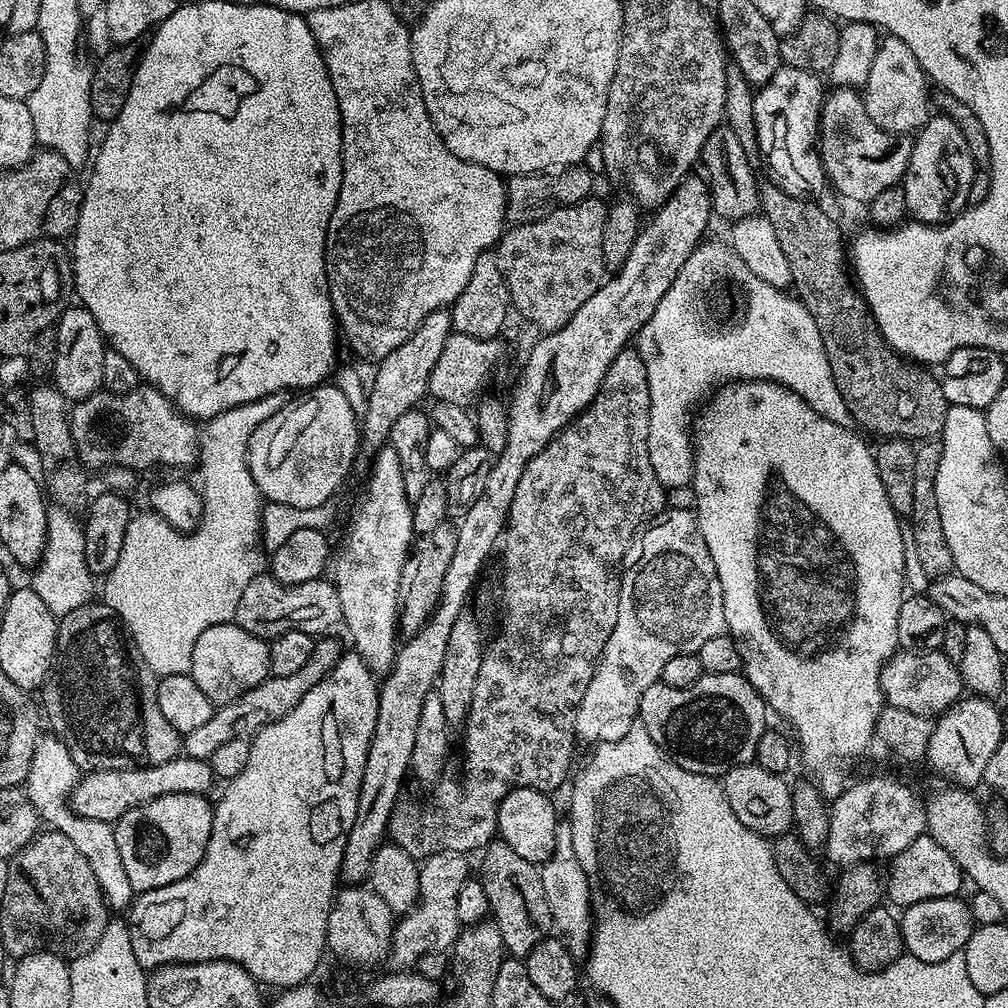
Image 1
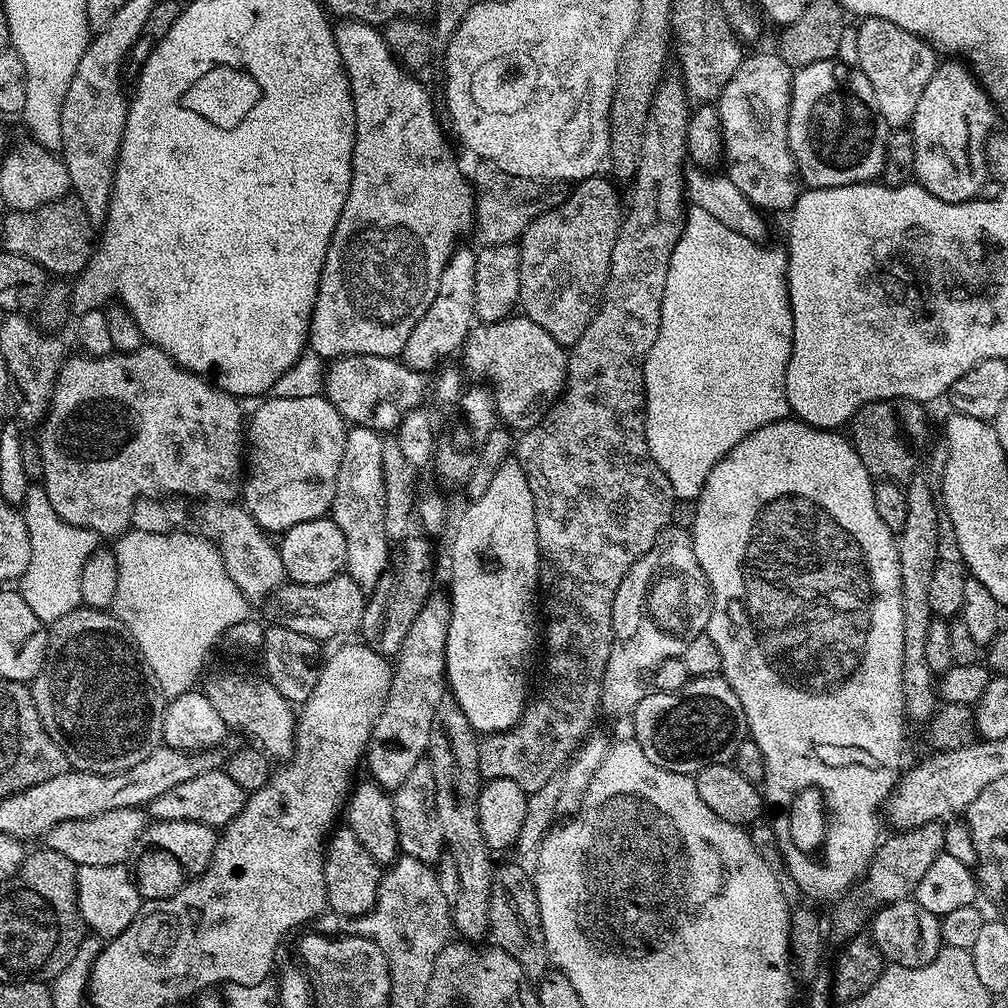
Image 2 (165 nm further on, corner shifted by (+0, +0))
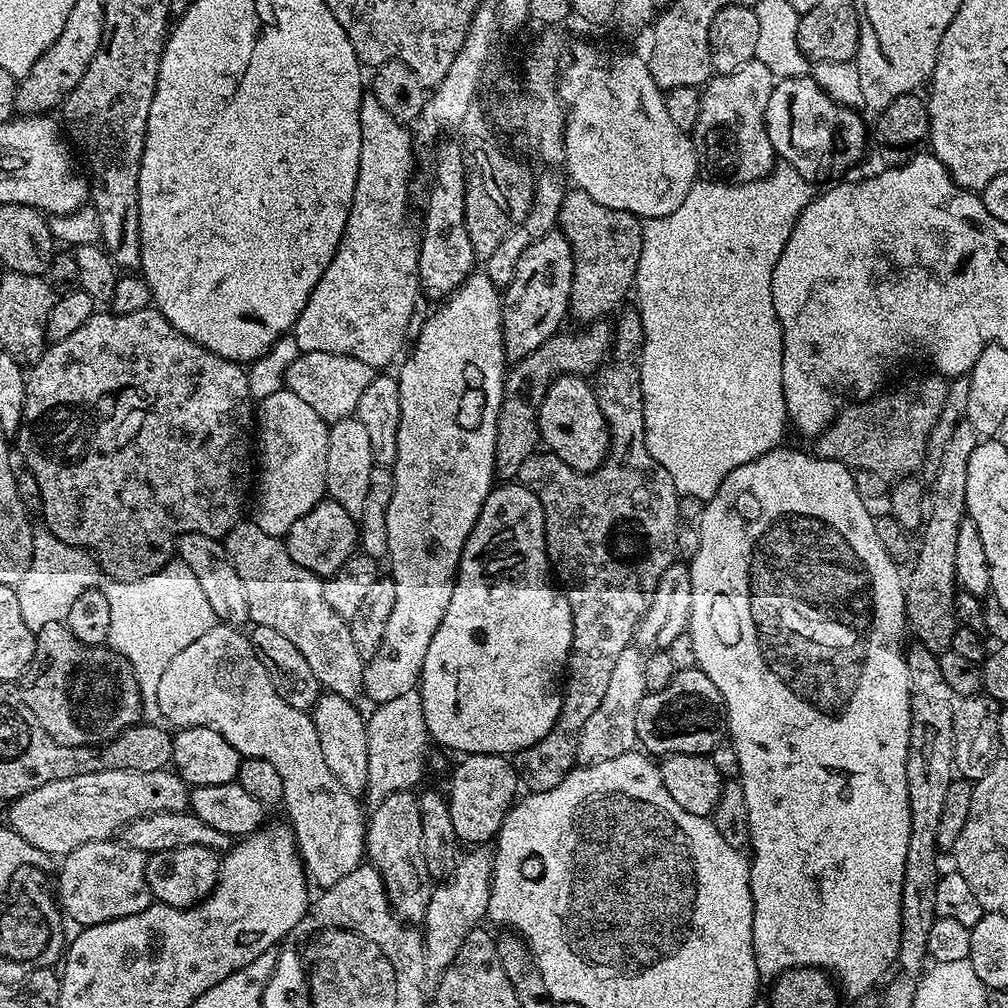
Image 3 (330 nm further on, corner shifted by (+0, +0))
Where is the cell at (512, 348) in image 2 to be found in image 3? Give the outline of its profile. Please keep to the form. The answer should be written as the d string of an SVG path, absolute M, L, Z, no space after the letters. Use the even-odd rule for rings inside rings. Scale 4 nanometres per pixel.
M583 375L557 376L548 387L538 410L538 430L543 447L557 456L575 472L593 472L604 465L608 457L608 420L598 406L596 389Z

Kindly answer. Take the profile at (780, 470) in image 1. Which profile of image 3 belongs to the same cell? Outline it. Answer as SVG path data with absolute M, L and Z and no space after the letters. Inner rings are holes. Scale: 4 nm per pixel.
M781 446L772 451L746 462L746 466L738 466L738 470L731 472L718 486L715 496L704 505L702 514L702 546L698 546L698 554L690 562L692 574L692 613L688 619L687 635L694 642L694 658L696 667L701 668L718 686L718 690L724 699L724 709L728 712L728 730L730 743L734 750L738 750L738 766L740 767L739 781L746 794L746 814L750 818L750 894L754 902L754 958L756 968L775 970L782 968L784 971L791 968L822 968L829 974L838 977L839 987L845 997L860 998L868 992L876 983L879 985L885 979L884 971L896 964L896 955L900 945L900 907L902 906L902 878L906 866L906 846L910 842L910 802L906 790L906 754L908 753L908 739L910 738L910 690L906 682L906 662L902 659L902 644L900 639L906 636L906 617L904 614L904 586L905 577L902 575L901 565L886 554L882 542L878 539L876 529L876 516L868 513L860 492L856 489L856 480L853 469L847 468L837 460L825 460L824 457L813 454L811 451L799 452L796 448Z

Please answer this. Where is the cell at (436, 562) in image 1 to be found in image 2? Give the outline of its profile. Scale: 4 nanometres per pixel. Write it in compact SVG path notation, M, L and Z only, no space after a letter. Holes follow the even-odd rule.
M409 534L404 537L399 548L400 569L396 572L396 585L393 586L392 593L389 596L383 596L380 590L371 593L370 599L364 605L362 622L358 629L359 635L364 635L361 636L363 643L389 658L395 657L399 652L410 626L414 626L414 618L418 618L418 610L422 610L422 606L434 590L432 548L428 545L427 538Z

